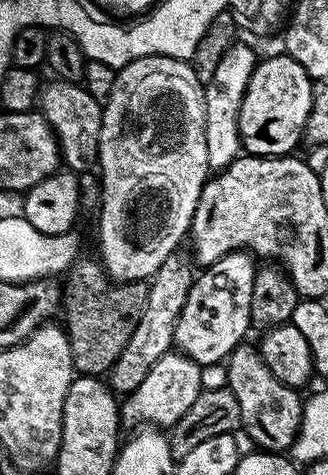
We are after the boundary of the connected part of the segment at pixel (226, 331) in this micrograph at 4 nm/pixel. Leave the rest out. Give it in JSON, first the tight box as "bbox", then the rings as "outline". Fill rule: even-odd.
{"bbox":[174,252,257,367],"outline":[[[237,252],[222,256],[214,265],[203,267],[200,273],[204,274],[195,275],[174,328],[174,346],[179,353],[190,356],[190,360],[201,367],[214,365],[223,363],[232,350],[247,339],[244,337],[252,326],[250,288],[254,288],[257,269],[253,255]]]}

